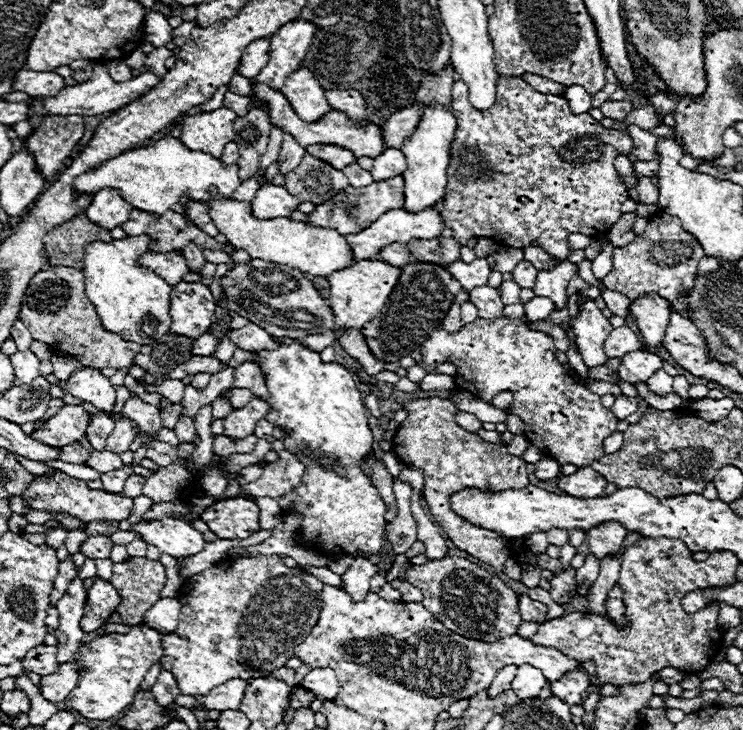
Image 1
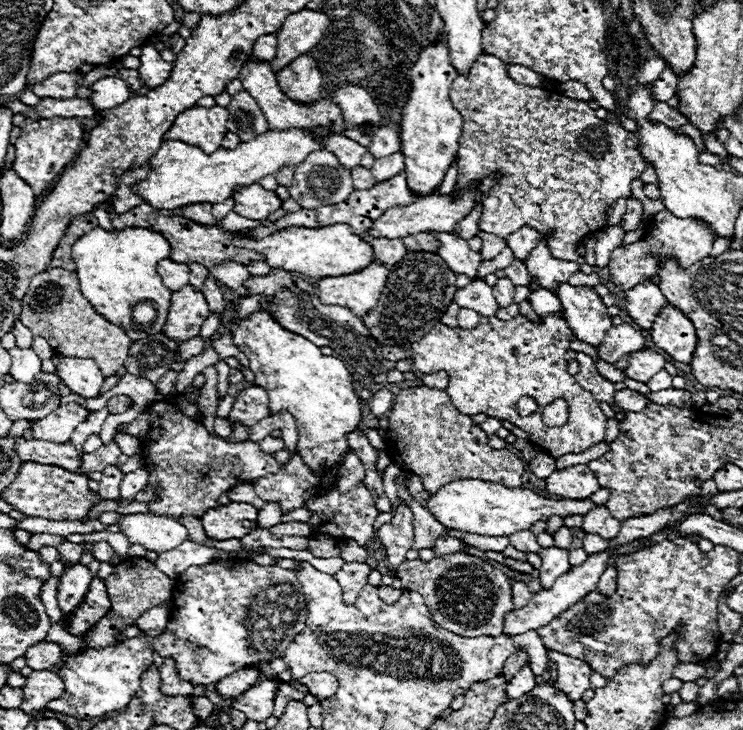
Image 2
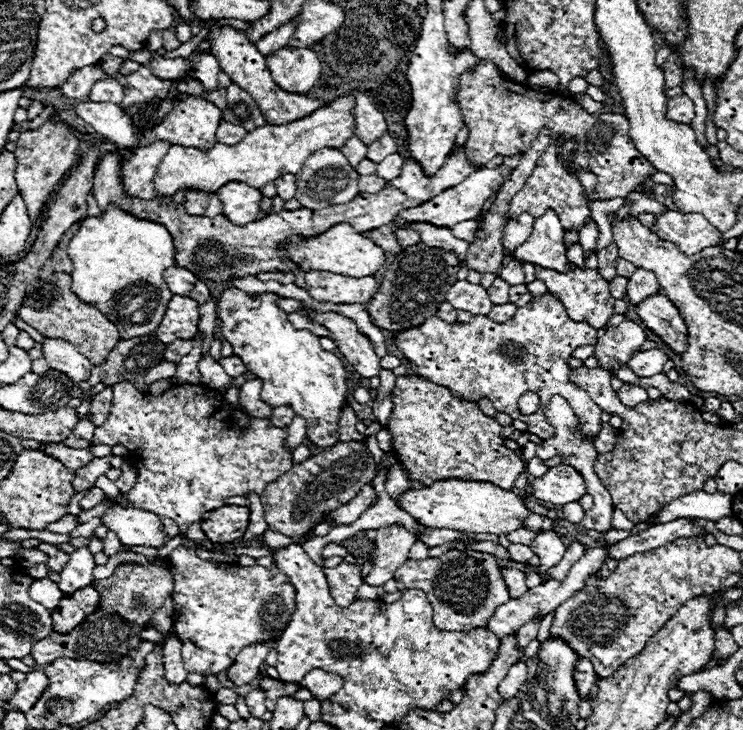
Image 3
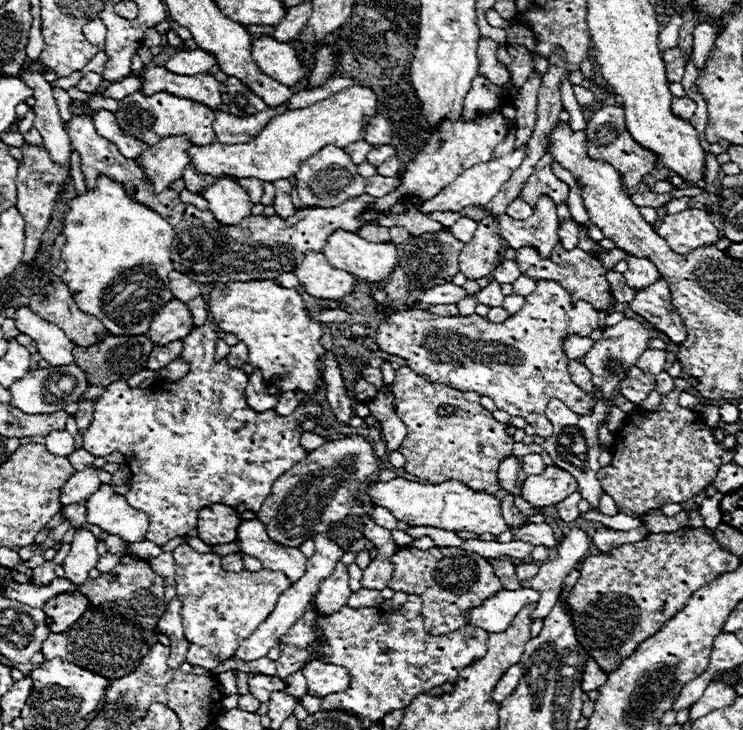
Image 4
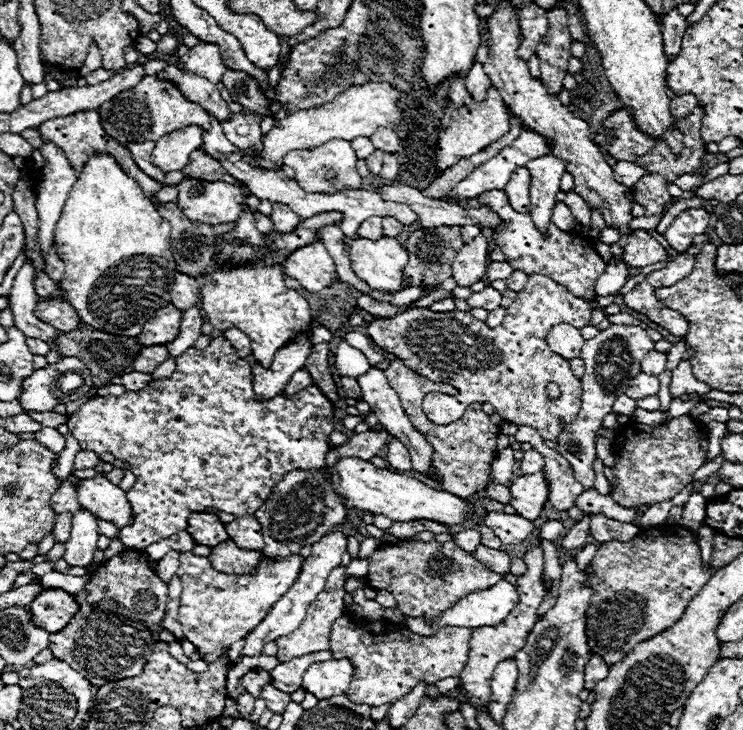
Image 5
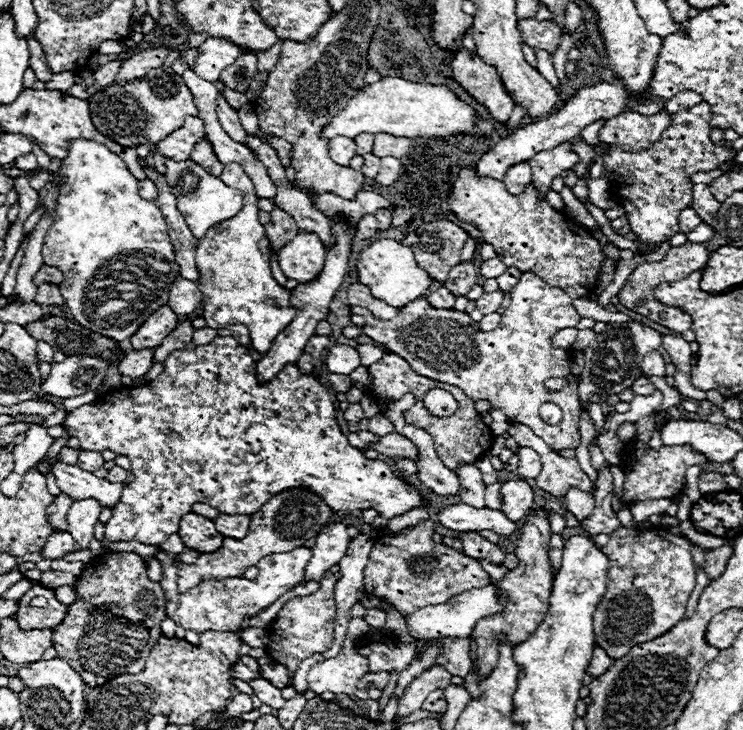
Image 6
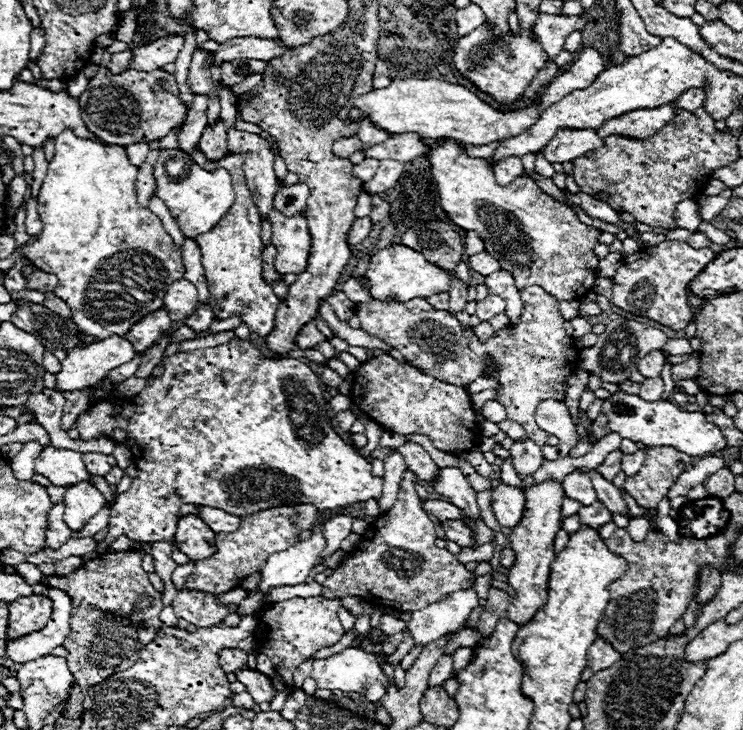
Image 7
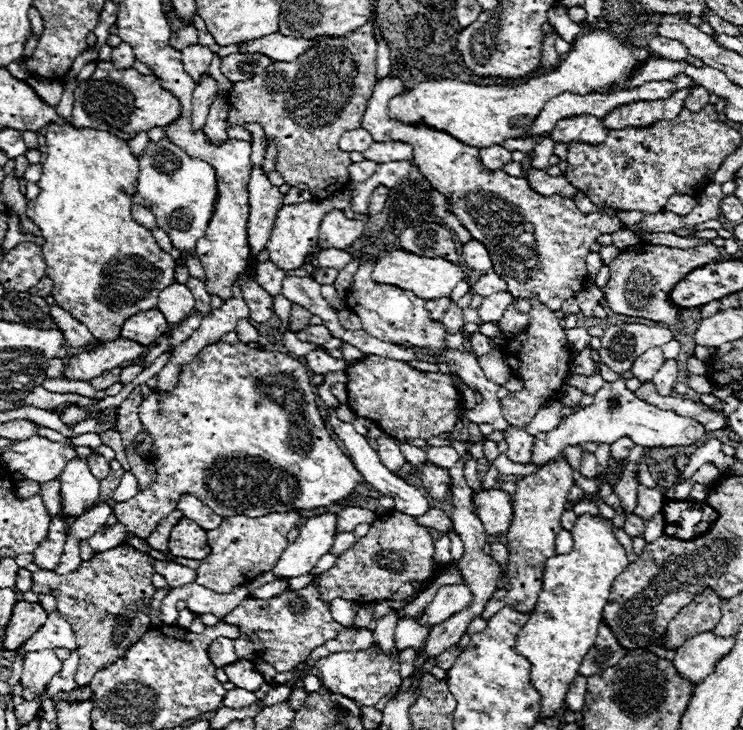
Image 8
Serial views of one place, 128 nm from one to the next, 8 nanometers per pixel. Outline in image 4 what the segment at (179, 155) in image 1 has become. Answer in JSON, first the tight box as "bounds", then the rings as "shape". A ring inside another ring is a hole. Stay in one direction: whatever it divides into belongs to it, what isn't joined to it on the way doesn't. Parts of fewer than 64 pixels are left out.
{"bounds":[188,86,376,182],"shape":[[[350,86],[334,96],[320,100],[308,108],[288,110],[274,116],[256,138],[246,144],[220,144],[192,146],[188,150],[190,162],[200,174],[210,174],[214,178],[236,176],[236,178],[256,178],[262,182],[276,182],[280,178],[290,178],[300,170],[300,164],[322,150],[326,144],[346,148],[364,136],[364,114],[376,114],[376,96],[370,88]]]}

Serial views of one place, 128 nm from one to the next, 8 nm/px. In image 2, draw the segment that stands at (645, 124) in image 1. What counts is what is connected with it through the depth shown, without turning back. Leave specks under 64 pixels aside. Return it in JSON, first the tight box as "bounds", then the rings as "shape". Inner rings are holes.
{"bounds":[648,102,688,128],"shape":[[[656,102],[648,118],[650,118],[652,122],[660,122],[660,124],[664,124],[664,126],[668,126],[668,128],[680,128],[682,124],[688,124],[688,118],[682,116],[682,114],[678,112],[678,108],[670,108],[666,102],[664,102],[664,104]]]}

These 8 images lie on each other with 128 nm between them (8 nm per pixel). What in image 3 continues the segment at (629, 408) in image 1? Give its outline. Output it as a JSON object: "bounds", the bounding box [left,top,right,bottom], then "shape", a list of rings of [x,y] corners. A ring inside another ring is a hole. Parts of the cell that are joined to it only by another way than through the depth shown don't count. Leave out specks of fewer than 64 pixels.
{"bounds":[618,384,648,408],"shape":[[[624,384],[618,392],[618,398],[624,406],[628,408],[634,408],[638,406],[640,402],[646,402],[648,400],[648,394],[646,394],[646,388],[640,388],[640,386],[634,386],[634,384]]]}

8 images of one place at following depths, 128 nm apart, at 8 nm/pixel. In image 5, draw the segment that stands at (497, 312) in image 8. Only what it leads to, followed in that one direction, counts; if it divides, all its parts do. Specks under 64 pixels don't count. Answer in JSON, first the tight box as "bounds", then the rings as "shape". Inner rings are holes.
{"bounds":[466,286,502,310],"shape":[[[486,286],[482,292],[474,292],[474,294],[466,300],[466,304],[468,304],[468,308],[470,308],[470,310],[472,310],[472,308],[494,310],[494,308],[498,308],[498,306],[500,306],[500,300],[502,300],[500,292],[498,292],[498,290],[494,290],[492,286]]]}

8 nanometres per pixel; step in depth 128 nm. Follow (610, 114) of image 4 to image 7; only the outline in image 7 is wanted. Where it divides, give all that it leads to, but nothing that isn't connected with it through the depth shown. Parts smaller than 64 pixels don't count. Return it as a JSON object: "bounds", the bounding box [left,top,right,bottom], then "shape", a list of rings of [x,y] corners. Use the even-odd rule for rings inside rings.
{"bounds":[596,104,676,140],"shape":[[[666,104],[662,108],[652,108],[652,110],[632,110],[626,112],[624,116],[608,120],[596,130],[596,134],[602,138],[610,134],[618,134],[624,138],[646,140],[648,136],[654,136],[660,128],[664,128],[674,116],[676,110],[672,108],[672,104]]]}

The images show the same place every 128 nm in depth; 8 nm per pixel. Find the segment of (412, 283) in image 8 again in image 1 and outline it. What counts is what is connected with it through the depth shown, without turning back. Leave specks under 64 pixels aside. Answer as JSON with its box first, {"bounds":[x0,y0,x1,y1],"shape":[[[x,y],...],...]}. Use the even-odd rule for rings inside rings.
{"bounds":[204,188,352,276],"shape":[[[208,188],[212,194],[212,200],[206,200],[204,204],[210,208],[212,222],[216,228],[228,238],[228,242],[236,248],[246,250],[252,258],[286,264],[290,268],[298,268],[302,272],[314,274],[314,276],[330,276],[334,270],[348,268],[352,264],[352,250],[344,236],[340,236],[336,230],[310,226],[304,222],[296,222],[290,218],[274,218],[274,220],[260,220],[252,216],[252,204],[232,198],[218,198],[216,188]]]}

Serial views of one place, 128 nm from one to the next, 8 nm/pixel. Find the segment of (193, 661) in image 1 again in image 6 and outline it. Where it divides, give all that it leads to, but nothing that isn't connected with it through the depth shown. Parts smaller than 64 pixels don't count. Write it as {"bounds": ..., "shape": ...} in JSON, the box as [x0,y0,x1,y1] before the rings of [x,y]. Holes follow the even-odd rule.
{"bounds":[172,548,312,632],"shape":[[[296,548],[286,554],[268,554],[258,560],[258,578],[224,578],[224,580],[204,580],[198,586],[186,590],[178,598],[178,610],[172,618],[184,630],[202,632],[238,632],[244,618],[252,618],[274,604],[282,594],[292,590],[304,580],[304,570],[312,558],[310,548]]]}

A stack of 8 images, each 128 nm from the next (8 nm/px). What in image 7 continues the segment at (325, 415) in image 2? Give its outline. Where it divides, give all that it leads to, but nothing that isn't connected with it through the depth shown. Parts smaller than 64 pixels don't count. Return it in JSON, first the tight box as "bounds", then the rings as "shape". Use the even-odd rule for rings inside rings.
{"bounds":[192,148,280,338],"shape":[[[194,148],[192,158],[202,166],[202,168],[224,168],[228,170],[234,190],[236,190],[236,204],[212,232],[206,232],[204,236],[198,236],[196,242],[200,244],[200,254],[202,254],[202,264],[206,272],[206,284],[208,284],[208,300],[206,304],[214,310],[214,318],[224,320],[230,316],[240,316],[242,322],[248,324],[250,332],[256,334],[258,338],[266,338],[276,324],[276,310],[280,306],[280,298],[274,294],[272,286],[262,278],[262,240],[260,240],[260,212],[252,202],[250,190],[246,186],[244,178],[244,154],[236,156],[226,156],[220,162],[208,162],[204,154]]]}

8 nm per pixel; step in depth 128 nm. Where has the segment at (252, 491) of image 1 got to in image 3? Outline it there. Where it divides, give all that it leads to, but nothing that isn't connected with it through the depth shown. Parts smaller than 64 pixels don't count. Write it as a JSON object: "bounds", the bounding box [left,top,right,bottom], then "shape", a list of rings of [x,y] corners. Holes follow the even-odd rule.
{"bounds":[264,442,376,536],"shape":[[[338,442],[336,446],[318,452],[316,456],[294,464],[278,480],[270,482],[264,490],[264,512],[266,522],[272,530],[286,536],[308,534],[326,512],[348,504],[360,494],[360,488],[372,482],[376,464],[368,448],[360,442]]]}

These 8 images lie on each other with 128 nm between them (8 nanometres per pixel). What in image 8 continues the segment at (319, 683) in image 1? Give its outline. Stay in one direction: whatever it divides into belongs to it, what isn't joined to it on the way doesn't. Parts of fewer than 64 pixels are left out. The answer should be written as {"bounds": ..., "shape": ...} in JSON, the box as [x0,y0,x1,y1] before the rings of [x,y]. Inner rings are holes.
{"bounds":[316,650,400,706],"shape":[[[358,650],[358,652],[334,652],[316,662],[322,684],[336,694],[348,696],[360,706],[376,706],[378,700],[388,694],[394,686],[400,686],[400,662],[396,656],[378,650]]]}

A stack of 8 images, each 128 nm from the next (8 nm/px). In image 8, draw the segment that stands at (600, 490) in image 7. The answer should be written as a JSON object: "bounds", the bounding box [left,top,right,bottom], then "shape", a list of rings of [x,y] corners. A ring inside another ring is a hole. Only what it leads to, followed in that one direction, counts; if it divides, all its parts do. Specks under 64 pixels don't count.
{"bounds":[624,514,644,536],"shape":[[[626,514],[624,532],[626,532],[628,536],[642,536],[642,532],[644,532],[644,522],[642,522],[642,518],[636,516],[636,514]]]}

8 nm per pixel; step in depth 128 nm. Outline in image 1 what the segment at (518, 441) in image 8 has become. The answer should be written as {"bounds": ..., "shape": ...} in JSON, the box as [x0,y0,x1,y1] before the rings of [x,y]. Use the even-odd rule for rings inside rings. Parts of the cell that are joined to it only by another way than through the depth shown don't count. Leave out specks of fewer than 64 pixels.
{"bounds":[534,456,560,480],"shape":[[[544,456],[534,466],[536,466],[534,474],[538,480],[554,480],[560,474],[560,464],[556,460],[552,460],[550,456]]]}

